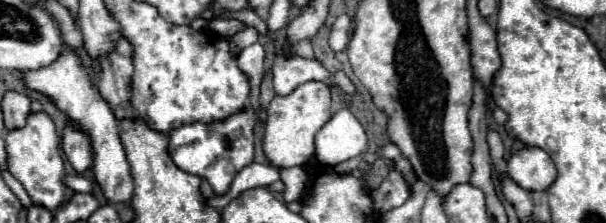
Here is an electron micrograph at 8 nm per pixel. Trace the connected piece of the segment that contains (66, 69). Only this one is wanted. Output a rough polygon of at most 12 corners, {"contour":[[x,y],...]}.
{"contour":[[72,49],[26,71],[94,149],[94,175],[108,201],[130,201],[130,165],[116,115],[90,85]]}

